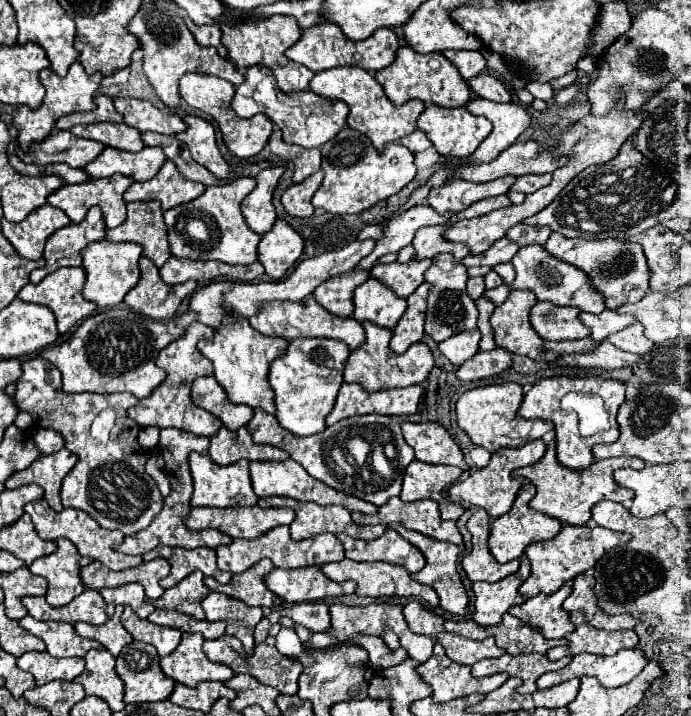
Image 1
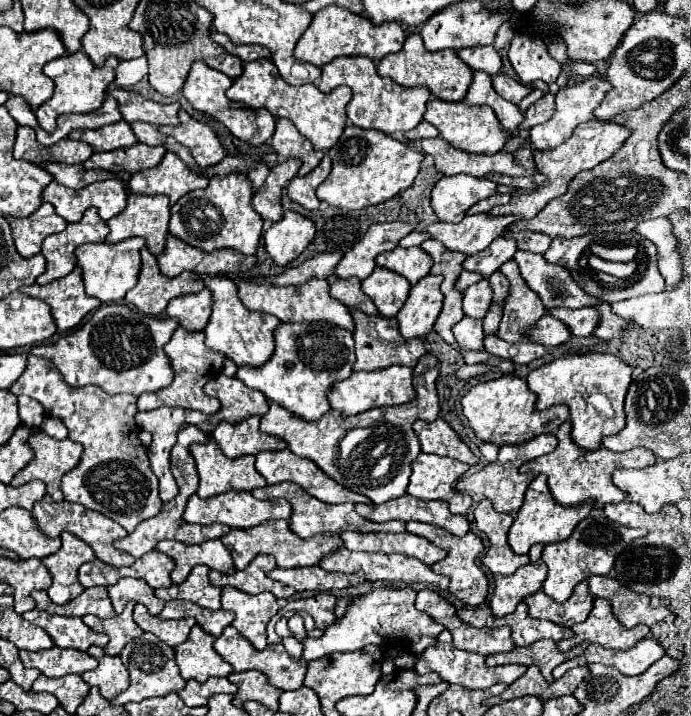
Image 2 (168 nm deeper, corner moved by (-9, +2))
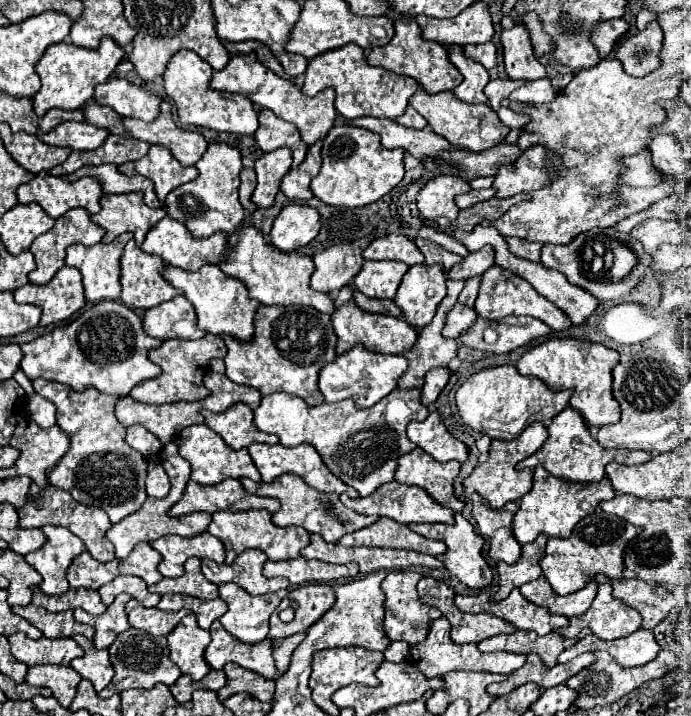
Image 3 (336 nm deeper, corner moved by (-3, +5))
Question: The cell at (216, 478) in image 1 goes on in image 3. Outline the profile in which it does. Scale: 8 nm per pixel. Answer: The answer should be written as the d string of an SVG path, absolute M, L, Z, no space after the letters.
M192 425L182 429L180 433L182 441L180 441L180 455L192 465L192 481L200 483L200 485L216 485L228 477L232 479L242 479L248 477L252 481L260 481L260 473L256 469L256 465L252 463L250 455L246 449L234 451L230 449L224 439L220 435L216 435L212 429L208 429L206 425Z

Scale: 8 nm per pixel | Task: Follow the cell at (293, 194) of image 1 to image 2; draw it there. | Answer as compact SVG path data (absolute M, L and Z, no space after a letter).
M328 156L322 158L322 162L318 164L318 168L314 168L310 174L306 176L296 176L290 184L288 184L288 196L292 202L302 204L306 210L318 210L320 200L316 198L316 188L318 184L322 184L326 180L326 176L332 170L332 162Z

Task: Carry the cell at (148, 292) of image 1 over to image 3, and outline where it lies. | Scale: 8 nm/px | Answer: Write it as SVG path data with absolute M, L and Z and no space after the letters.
M128 241L122 255L122 303L132 309L152 309L172 297L182 295L180 289L172 287L164 279L166 263L156 257L144 253L134 241Z

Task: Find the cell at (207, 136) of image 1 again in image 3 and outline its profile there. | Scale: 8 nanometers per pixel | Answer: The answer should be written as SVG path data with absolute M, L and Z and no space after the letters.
M162 101L160 117L156 121L144 123L144 121L136 121L136 119L124 119L124 125L132 137L136 137L140 141L148 141L152 145L158 143L158 145L168 147L172 151L172 155L184 167L196 165L196 161L204 155L204 151L208 147L206 139L198 131L180 129L174 123L168 101Z

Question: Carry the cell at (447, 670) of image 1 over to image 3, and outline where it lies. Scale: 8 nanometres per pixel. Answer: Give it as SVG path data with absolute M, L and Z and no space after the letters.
M440 617L436 621L432 621L430 633L428 637L414 645L410 649L410 661L412 665L416 665L426 677L442 677L450 671L486 671L486 673L514 673L516 669L520 669L520 665L524 665L526 655L518 655L518 653L480 653L478 647L474 643L468 645L456 645L450 639L450 623L446 617Z

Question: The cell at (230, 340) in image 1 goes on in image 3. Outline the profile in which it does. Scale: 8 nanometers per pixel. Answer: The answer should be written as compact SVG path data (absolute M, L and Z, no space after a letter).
M204 265L200 271L184 271L178 267L168 267L164 271L166 281L184 291L184 297L194 305L198 315L198 327L212 335L230 335L238 341L248 343L254 337L254 315L258 303L246 293L246 287L238 279L232 279L220 271L218 265Z

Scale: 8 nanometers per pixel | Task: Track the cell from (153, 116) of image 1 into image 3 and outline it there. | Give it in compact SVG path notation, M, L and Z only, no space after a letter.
M112 77L106 83L98 85L94 99L100 105L112 107L122 117L136 117L142 121L154 121L160 115L162 103L158 95L118 77Z

